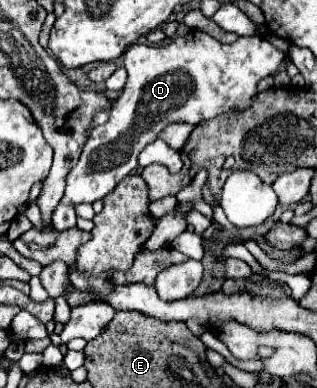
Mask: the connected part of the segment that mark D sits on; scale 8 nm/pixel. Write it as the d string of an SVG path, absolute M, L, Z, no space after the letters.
M189 31L187 35L173 39L169 45L153 47L135 43L125 51L125 69L127 69L127 85L119 99L115 99L113 109L109 113L109 121L105 125L97 125L79 157L79 163L69 171L65 181L65 193L61 203L95 203L103 199L107 193L115 189L121 177L127 177L133 169L137 169L137 155L141 149L157 139L157 133L173 121L185 123L201 123L213 119L215 115L245 109L249 107L249 99L257 95L257 81L277 73L285 61L285 53L267 43L263 37L239 37L235 43L227 45L203 31Z

